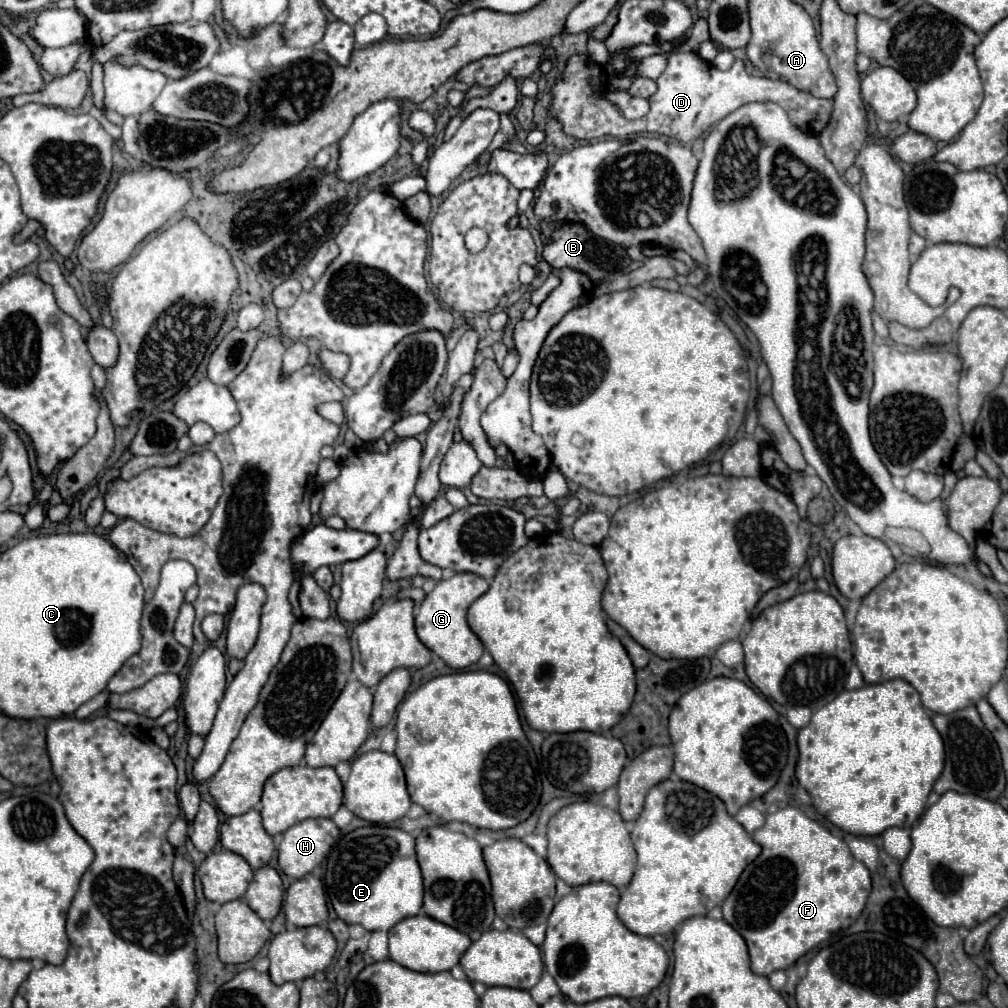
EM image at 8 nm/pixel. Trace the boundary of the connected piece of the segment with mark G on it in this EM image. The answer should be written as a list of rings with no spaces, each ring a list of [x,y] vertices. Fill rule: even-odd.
[[[460,572],[448,580],[440,580],[436,588],[424,598],[420,612],[416,616],[416,634],[420,642],[434,654],[438,654],[450,668],[462,670],[476,664],[484,652],[478,636],[468,628],[466,610],[468,606],[488,590],[488,582],[476,574]]]

